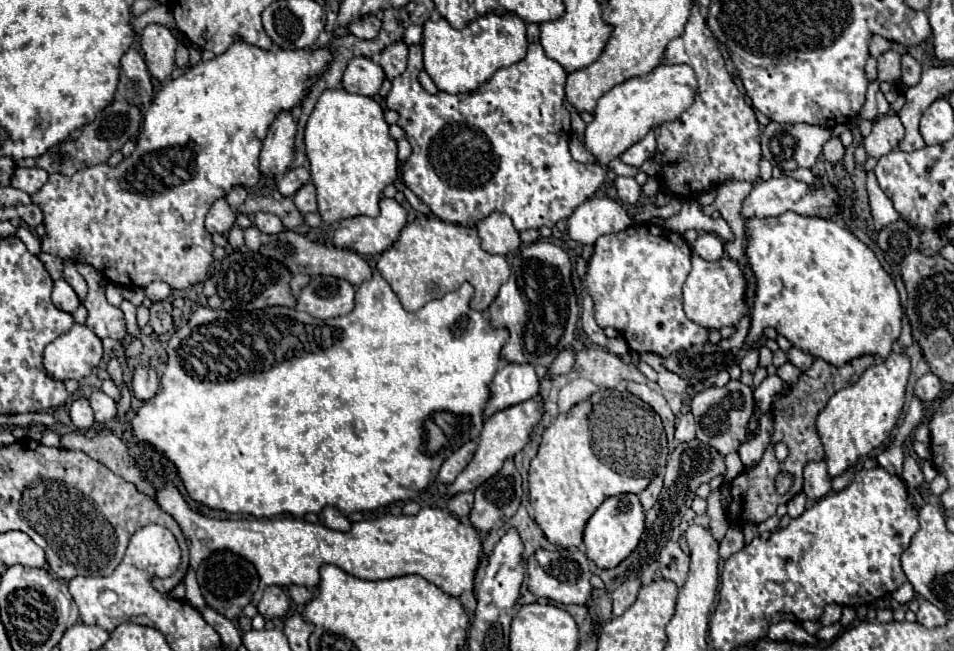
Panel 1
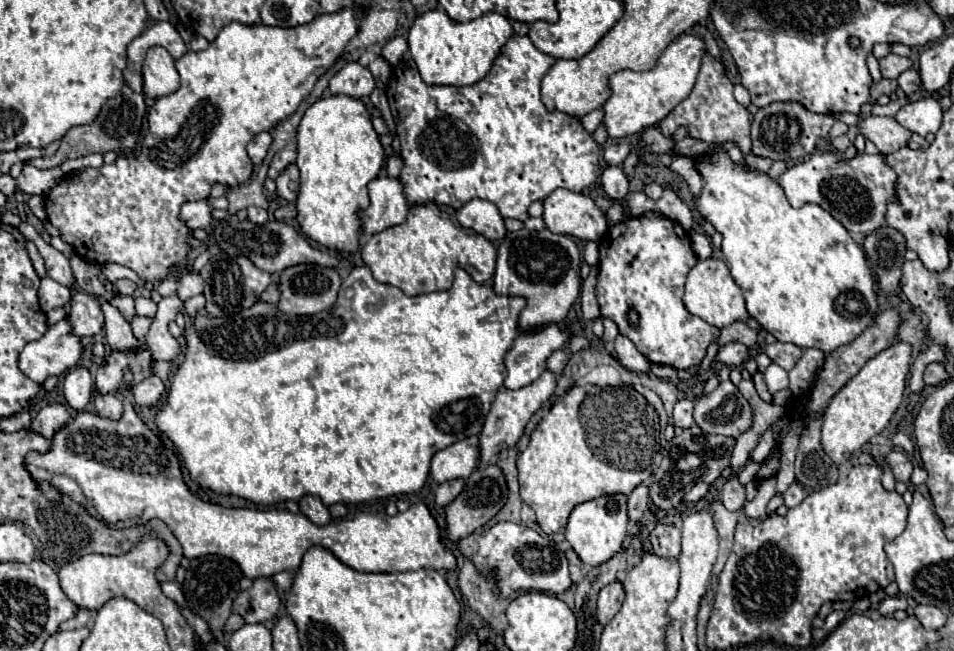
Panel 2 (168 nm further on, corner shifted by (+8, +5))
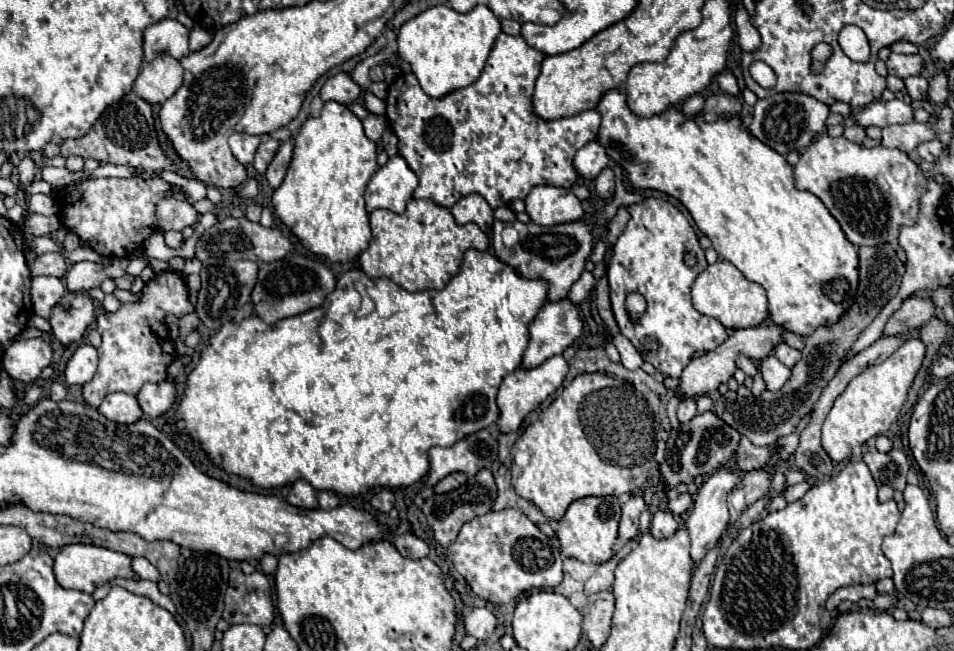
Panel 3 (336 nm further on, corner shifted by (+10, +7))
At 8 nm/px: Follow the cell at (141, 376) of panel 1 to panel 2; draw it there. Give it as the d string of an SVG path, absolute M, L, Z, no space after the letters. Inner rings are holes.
M156 375L146 377L146 381L140 381L138 385L134 385L132 395L138 405L156 407L164 395L164 383Z

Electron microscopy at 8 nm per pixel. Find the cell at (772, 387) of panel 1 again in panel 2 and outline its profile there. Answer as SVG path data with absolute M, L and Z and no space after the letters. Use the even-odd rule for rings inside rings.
M772 363L764 371L764 383L766 383L766 387L768 387L770 393L778 393L778 391L788 389L788 375L786 375L786 371L780 365Z

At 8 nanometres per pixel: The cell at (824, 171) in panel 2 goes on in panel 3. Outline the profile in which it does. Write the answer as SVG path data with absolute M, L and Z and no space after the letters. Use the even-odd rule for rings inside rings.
M826 133L820 135L802 153L794 171L796 187L814 193L856 247L896 243L900 227L916 223L920 195L928 189L928 179L908 153L864 147L844 139L844 135L836 139Z

